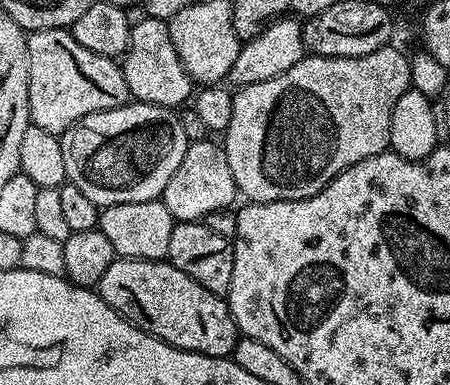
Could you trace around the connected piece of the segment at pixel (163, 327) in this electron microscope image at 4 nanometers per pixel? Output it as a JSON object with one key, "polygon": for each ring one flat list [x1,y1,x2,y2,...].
{"polygon":[[114,258,111,269,103,273,103,277,97,282,96,292,111,309,115,309,123,318,129,320,137,327,143,328,154,335,156,339,177,347,180,351,194,351,207,357,219,357,224,359,232,356,239,338,237,323,229,312,228,302,222,296,211,293,199,285,199,281,191,281,187,273,179,273,168,261,156,259,122,259]]}

